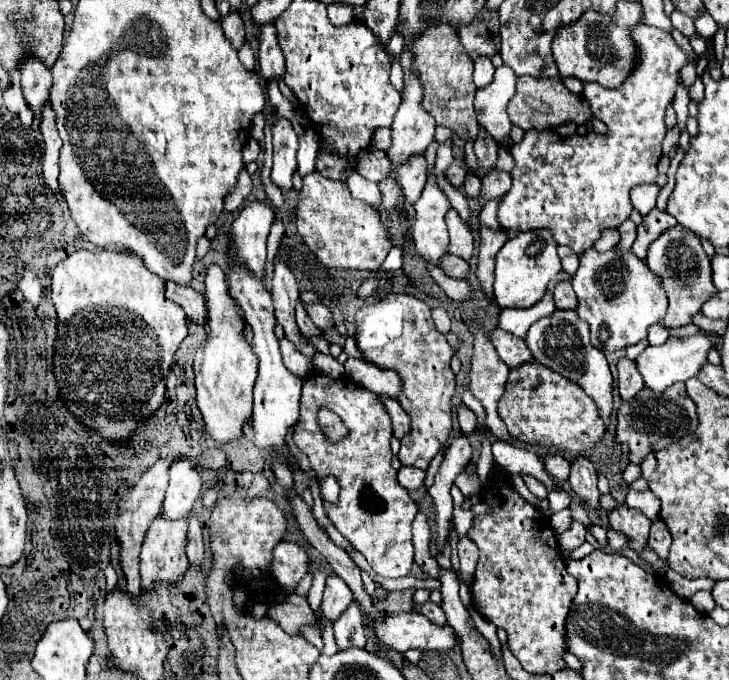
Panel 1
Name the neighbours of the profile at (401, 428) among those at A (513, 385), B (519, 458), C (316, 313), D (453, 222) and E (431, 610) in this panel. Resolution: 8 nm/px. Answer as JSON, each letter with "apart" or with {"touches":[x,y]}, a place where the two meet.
{"A":"apart","B":"apart","C":"apart","D":"apart","E":"apart"}

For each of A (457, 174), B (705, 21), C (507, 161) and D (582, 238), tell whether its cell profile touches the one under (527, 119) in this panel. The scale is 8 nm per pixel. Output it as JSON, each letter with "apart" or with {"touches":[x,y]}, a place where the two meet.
{"A":"apart","B":"apart","C":"apart","D":{"touches":[588,104]}}

